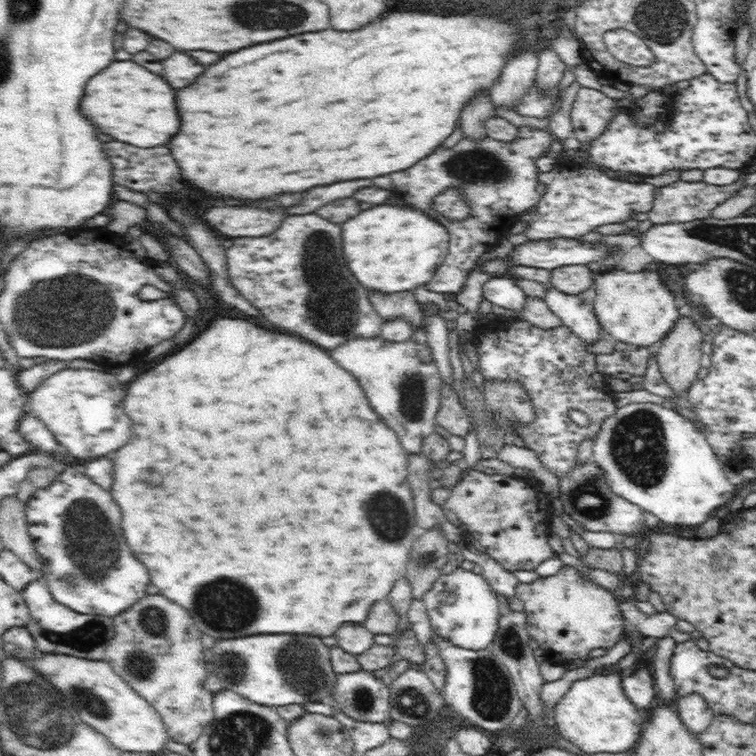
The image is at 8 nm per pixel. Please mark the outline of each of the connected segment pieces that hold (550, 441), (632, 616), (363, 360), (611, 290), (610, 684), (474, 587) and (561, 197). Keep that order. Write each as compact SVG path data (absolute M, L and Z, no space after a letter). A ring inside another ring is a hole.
M520 317L516 319L503 318L489 320L485 324L478 322L470 335L479 357L476 366L477 380L485 381L517 381L529 395L534 407L534 420L520 432L524 448L533 450L546 472L556 475L560 480L571 473L576 466L578 448L583 440L594 439L601 430L601 424L616 410L614 393L605 383L605 376L598 372L598 358L591 347L594 344L586 343L564 324L554 330L546 330L527 323ZM570 410L584 412L591 422L588 426L579 426L568 415Z
M634 599L629 602L622 602L619 609L623 612L623 616L628 618L646 637L661 638L666 628L673 631L671 626L677 620L672 615L667 614L667 612L645 614L637 608Z
M380 334L370 339L348 340L329 354L344 370L358 378L372 408L398 435L403 451L419 454L424 437L435 432L435 418L441 407L443 381L436 361L431 356L430 346L411 338L401 342L388 341Z
M614 267L595 273L593 288L596 291L594 312L599 324L604 326L602 331L628 346L652 346L654 349L654 342L665 339L681 316L673 292L656 271L626 272Z
M618 662L596 668L591 676L578 679L558 700L552 711L554 728L560 738L572 742L576 748L588 754L598 752L632 751L642 732L642 719L646 716L628 698L623 689L623 676ZM600 670L600 672L596 672Z
M458 567L449 574L442 573L432 584L429 592L426 592L423 601L428 608L429 619L434 633L443 636L456 646L468 650L482 650L494 640L498 630L498 598L490 590L488 581L473 571Z
M573 167L570 170L551 170L539 174L541 199L533 213L523 213L519 221L525 223L529 240L548 240L558 236L578 238L599 226L612 222L626 222L634 212L648 212L653 205L657 186L646 183L629 183L612 178L591 167Z

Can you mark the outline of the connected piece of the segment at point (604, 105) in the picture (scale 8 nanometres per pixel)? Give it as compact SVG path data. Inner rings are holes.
M580 86L570 112L573 136L580 142L588 142L592 138L598 138L606 130L616 112L619 112L616 106L616 99L611 99L600 90Z

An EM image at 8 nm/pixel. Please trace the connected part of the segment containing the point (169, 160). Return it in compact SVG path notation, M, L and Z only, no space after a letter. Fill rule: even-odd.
M106 142L106 152L110 152L110 162L114 164L114 182L126 186L136 192L180 192L186 186L182 184L180 168L176 166L170 150L166 146L160 148L134 148L122 142Z

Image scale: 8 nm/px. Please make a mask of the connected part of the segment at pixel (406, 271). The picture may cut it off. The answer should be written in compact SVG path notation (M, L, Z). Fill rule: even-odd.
M380 204L342 224L343 255L347 266L367 290L395 293L413 290L432 280L449 250L447 228L414 208Z

